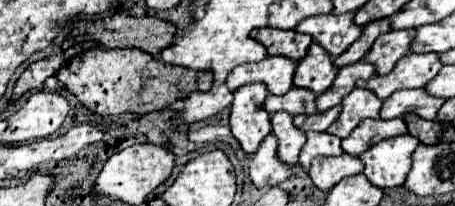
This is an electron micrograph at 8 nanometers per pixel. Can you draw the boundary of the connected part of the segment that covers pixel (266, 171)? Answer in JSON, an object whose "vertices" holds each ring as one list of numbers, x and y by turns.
{"vertices":[[269,134,261,144,255,154,255,158,249,158,249,178,257,188,271,188,281,182,285,182,291,174,299,172,301,166,291,168,283,164,277,158,277,138]]}

